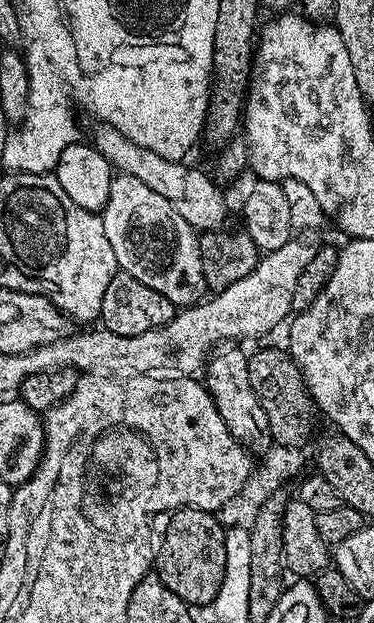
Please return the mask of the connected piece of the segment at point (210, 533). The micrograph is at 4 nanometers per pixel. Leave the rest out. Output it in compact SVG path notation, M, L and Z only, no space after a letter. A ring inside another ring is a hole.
M179 508L172 513L165 537L160 537L155 552L155 575L167 590L174 592L183 603L190 606L210 604L219 594L225 581L226 525L211 512L202 508ZM161 544L161 548L160 548Z

